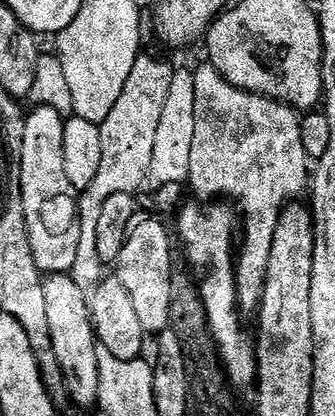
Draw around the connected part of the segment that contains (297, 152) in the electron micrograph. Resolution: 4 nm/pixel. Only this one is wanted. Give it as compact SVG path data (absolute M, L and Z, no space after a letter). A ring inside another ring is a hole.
M211 64L203 65L191 75L194 80L194 145L190 148L187 185L192 186L197 199L231 200L238 207L242 215L244 243L241 246L239 243L236 258L236 305L241 311L256 312L264 295L266 264L270 264L270 244L274 240L274 228L278 226L280 213L310 186L310 159L302 146L301 115L283 102L251 94L218 80L216 69Z

